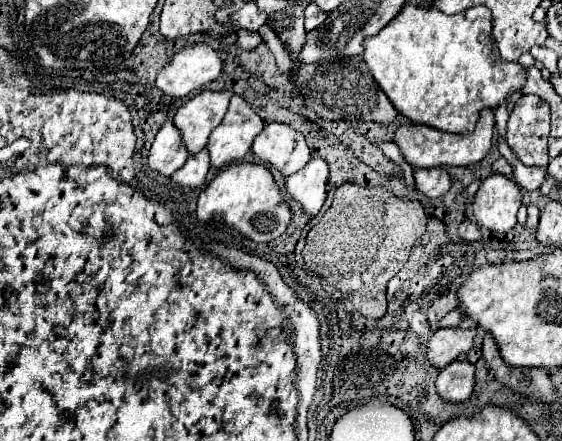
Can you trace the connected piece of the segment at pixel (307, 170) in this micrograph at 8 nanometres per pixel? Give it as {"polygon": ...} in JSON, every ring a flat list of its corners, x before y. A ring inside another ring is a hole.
{"polygon":[[314,155,300,173,286,179,286,191,294,201,298,201,308,215,318,215,320,207,326,201,326,183,328,183,328,163]]}

